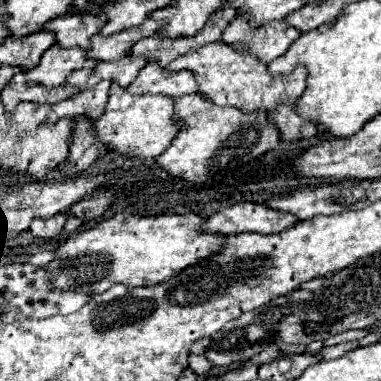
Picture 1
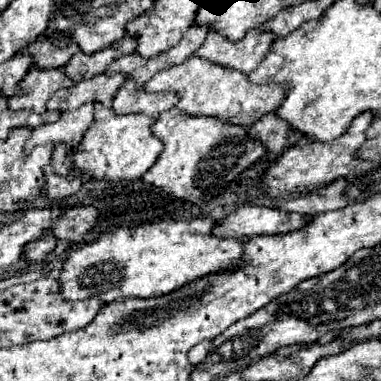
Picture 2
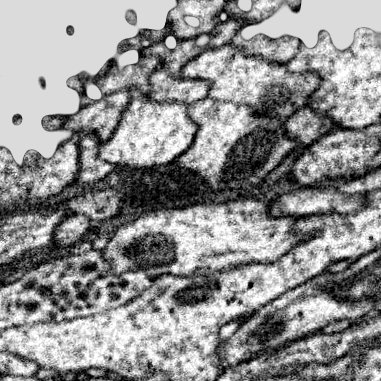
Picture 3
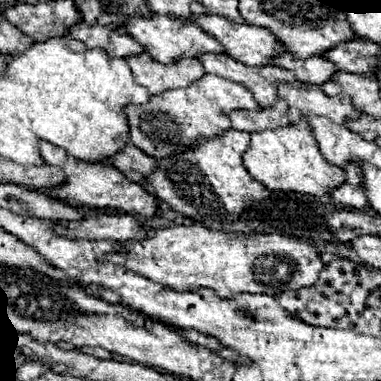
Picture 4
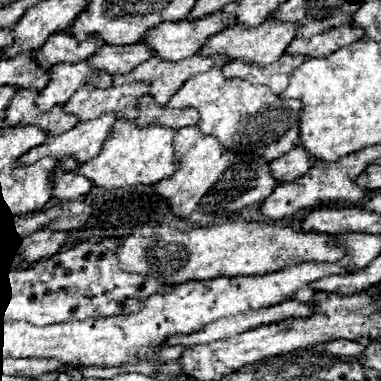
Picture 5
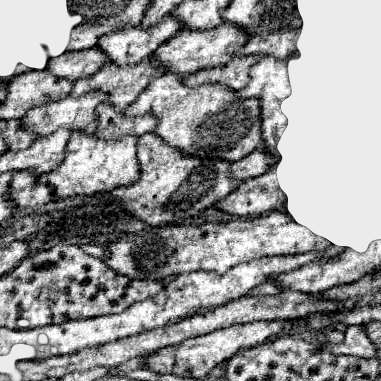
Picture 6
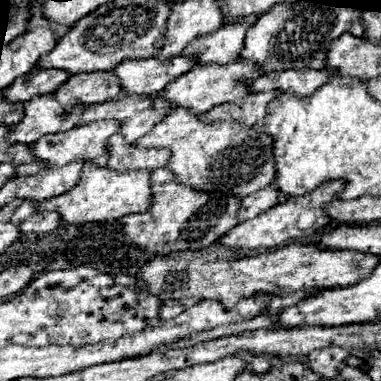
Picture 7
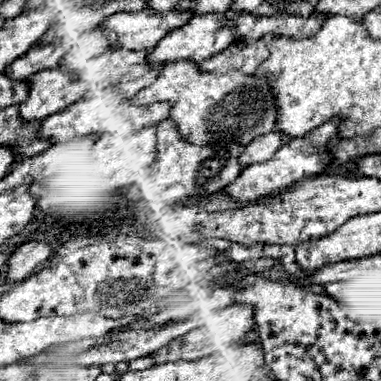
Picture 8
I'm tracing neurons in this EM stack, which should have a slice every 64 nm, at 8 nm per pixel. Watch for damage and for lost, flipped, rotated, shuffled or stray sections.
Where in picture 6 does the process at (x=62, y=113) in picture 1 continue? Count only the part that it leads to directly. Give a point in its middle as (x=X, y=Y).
(x=47, y=153)

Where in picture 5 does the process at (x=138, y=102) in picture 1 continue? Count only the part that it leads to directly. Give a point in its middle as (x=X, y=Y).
(x=133, y=156)

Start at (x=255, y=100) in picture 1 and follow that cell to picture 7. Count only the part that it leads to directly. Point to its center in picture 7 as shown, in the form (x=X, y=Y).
(x=232, y=158)

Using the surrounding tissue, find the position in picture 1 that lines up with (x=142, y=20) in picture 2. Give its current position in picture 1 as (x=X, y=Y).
(x=159, y=10)

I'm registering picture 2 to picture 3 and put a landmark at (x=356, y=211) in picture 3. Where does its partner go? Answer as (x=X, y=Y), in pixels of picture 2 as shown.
(x=318, y=228)

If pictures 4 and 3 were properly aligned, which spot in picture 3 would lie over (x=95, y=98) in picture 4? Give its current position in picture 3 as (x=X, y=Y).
(x=334, y=69)

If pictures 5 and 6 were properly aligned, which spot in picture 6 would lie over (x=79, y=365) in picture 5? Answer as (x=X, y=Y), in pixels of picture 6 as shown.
(x=59, y=370)

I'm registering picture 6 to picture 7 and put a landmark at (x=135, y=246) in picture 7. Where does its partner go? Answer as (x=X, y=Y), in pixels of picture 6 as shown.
(x=120, y=222)

